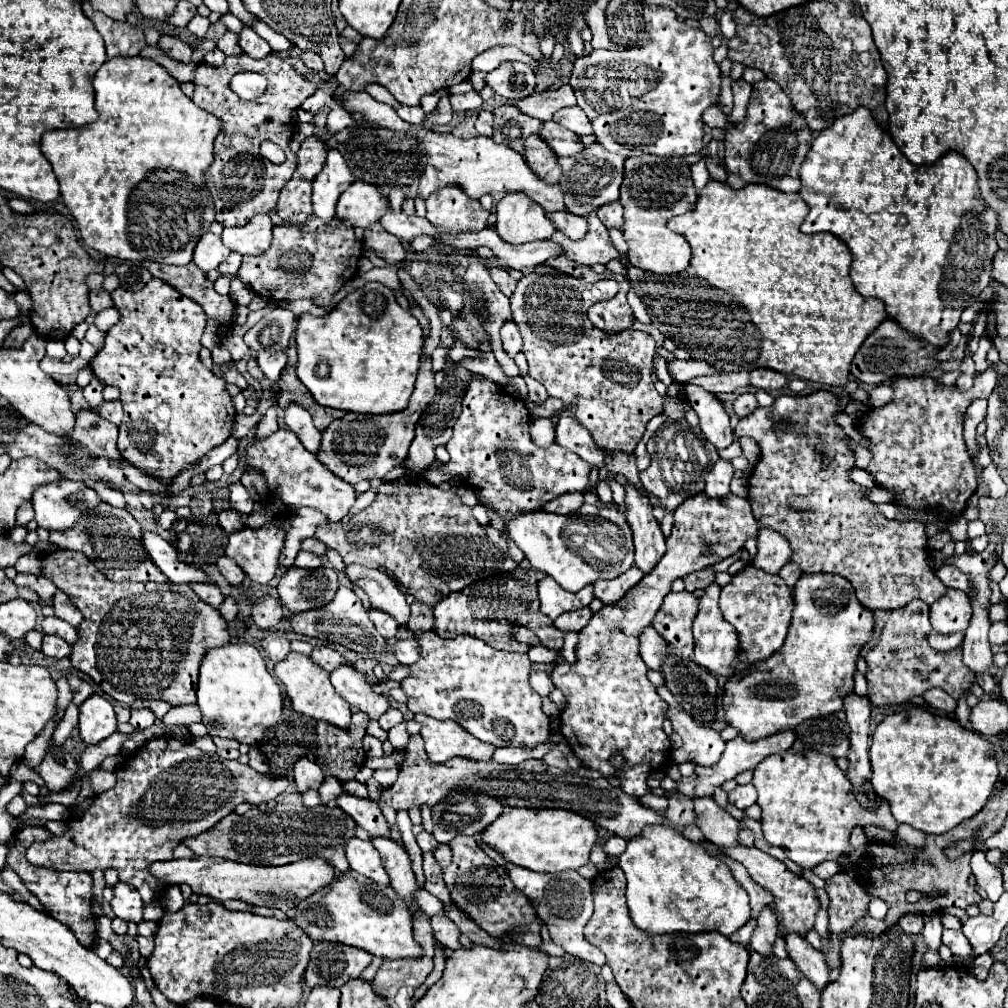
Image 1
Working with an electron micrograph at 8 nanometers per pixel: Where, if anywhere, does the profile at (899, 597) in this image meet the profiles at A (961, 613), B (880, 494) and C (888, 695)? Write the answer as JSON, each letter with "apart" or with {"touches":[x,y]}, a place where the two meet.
{"A":{"touches":[939,597]},"B":{"touches":[869,498]},"C":{"touches":[899,607]}}

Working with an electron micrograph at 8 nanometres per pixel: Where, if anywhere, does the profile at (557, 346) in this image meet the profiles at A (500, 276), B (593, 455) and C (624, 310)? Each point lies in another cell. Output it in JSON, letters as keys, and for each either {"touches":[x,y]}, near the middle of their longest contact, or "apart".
{"A":{"touches":[514,290]},"B":{"touches":[584,427]},"C":{"touches":[606,300]}}

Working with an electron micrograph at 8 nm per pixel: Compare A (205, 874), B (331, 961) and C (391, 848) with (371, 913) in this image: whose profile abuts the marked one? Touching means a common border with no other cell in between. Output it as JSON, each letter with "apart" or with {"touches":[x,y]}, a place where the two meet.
{"A":{"touches":[312,894]},"B":{"touches":[346,944]},"C":{"touches":[401,900]}}

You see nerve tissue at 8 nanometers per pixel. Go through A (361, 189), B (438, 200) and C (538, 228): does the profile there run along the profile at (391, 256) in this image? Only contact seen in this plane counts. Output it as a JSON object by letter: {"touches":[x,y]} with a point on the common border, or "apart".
{"A":{"touches":[372,223]},"B":"apart","C":"apart"}

